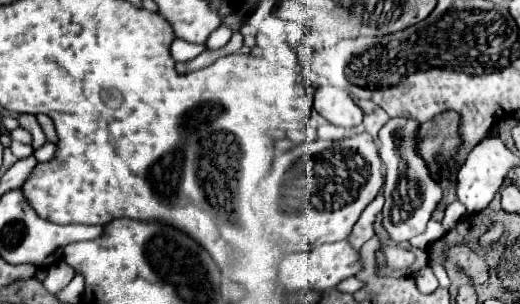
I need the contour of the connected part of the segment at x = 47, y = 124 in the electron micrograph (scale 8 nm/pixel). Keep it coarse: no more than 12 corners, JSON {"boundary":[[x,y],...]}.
{"boundary":[[37,114],[49,142],[57,142],[53,120],[45,114]]}

